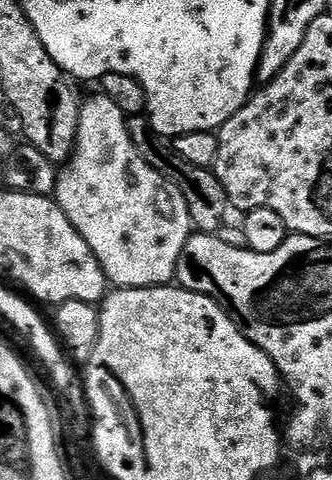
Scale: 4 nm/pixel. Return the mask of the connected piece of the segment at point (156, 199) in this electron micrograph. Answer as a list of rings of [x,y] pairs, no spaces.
[[[95,94],[81,101],[74,150],[58,172],[53,199],[76,226],[80,238],[92,246],[92,254],[96,254],[114,288],[160,288],[175,279],[178,259],[192,234],[188,202],[184,202],[184,194],[175,184],[144,162],[130,137],[127,119],[120,106],[107,96]]]

